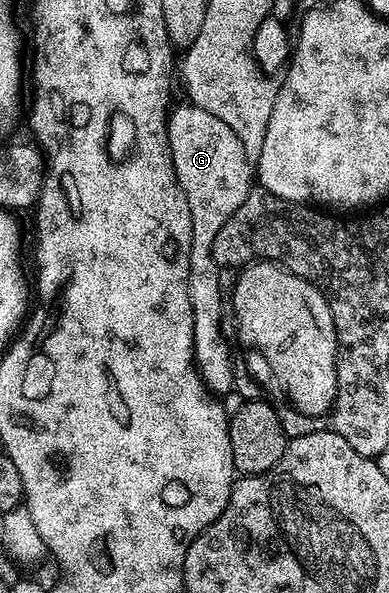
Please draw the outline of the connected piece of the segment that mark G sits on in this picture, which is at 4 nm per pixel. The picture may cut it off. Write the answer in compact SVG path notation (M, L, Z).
M183 104L168 115L168 143L178 184L190 204L192 243L190 244L190 276L188 295L194 312L194 356L200 379L217 396L232 394L234 357L220 331L220 317L226 314L226 290L220 287L221 267L216 264L214 240L218 232L238 212L242 200L254 189L254 166L242 148L242 140L234 136L218 116L210 116L206 108Z

